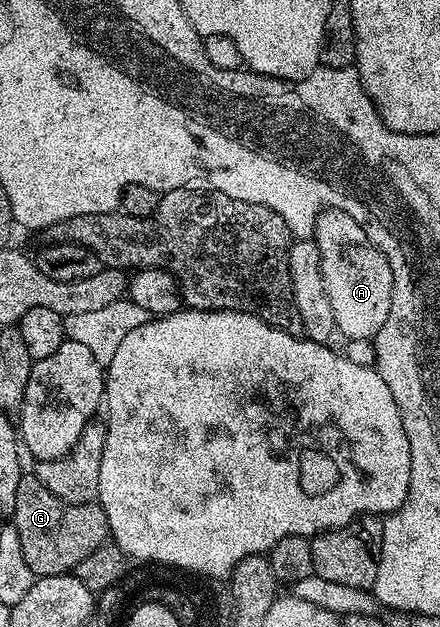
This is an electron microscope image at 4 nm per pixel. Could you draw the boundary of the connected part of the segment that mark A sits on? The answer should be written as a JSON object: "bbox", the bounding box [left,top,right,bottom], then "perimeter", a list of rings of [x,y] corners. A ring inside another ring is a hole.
{"bbox":[314,209,392,340],"perimeter":[[[325,209],[316,217],[314,242],[320,250],[322,281],[326,285],[326,297],[330,297],[330,309],[334,309],[336,330],[352,339],[371,340],[382,329],[392,304],[392,270],[388,259],[372,244],[363,223],[345,211]]]}

